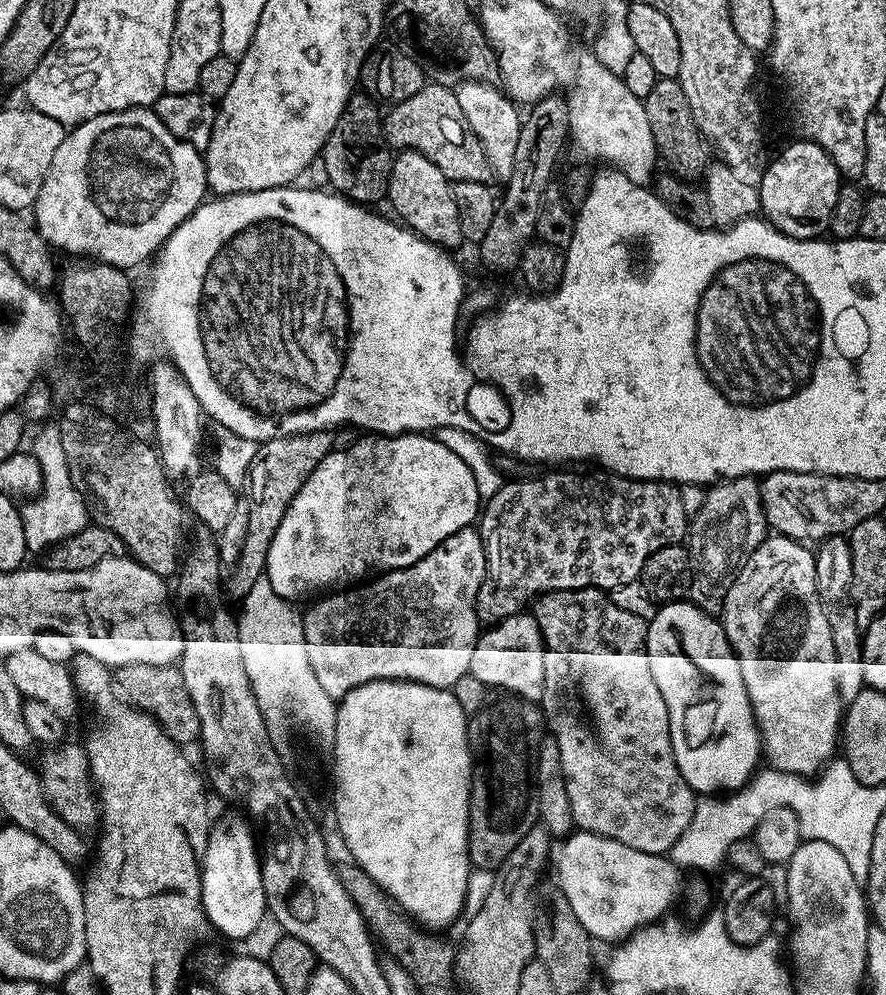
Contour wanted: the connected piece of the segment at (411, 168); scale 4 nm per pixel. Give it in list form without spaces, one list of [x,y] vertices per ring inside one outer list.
[[[397,151],[388,175],[386,200],[392,203],[393,210],[397,212],[395,215],[417,236],[423,236],[425,240],[439,244],[445,250],[453,250],[465,243],[462,226],[458,222],[458,206],[454,203],[452,184],[446,174],[442,174],[442,170],[430,162],[430,158],[417,152]]]

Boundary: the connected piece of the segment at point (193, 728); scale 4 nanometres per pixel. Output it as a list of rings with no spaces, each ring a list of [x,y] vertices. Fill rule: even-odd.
[[[122,664],[115,669],[114,687],[121,700],[134,708],[153,716],[162,726],[162,730],[176,744],[181,746],[195,745],[200,738],[198,710],[194,710],[194,702],[190,702],[190,694],[186,694],[186,682],[182,682],[179,667],[146,666],[145,664]]]

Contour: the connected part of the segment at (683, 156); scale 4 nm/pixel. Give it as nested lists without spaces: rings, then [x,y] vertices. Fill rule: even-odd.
[[[657,79],[654,90],[644,100],[646,118],[650,118],[650,130],[654,134],[656,150],[661,161],[669,164],[671,175],[681,180],[696,182],[705,175],[705,168],[710,163],[709,145],[700,135],[700,127],[694,122],[694,114],[690,110],[690,102],[686,102],[686,94],[682,90],[679,79]]]

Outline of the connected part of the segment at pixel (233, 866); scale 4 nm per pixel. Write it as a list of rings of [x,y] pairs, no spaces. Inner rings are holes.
[[[243,815],[241,816],[228,816],[225,820],[220,820],[217,824],[215,821],[211,825],[208,833],[208,845],[204,851],[204,863],[200,866],[202,870],[202,902],[204,903],[204,913],[208,916],[208,923],[215,931],[217,928],[222,935],[229,936],[232,940],[244,940],[247,936],[254,935],[259,930],[264,916],[266,920],[268,912],[268,899],[260,869],[262,856],[258,851],[258,836],[256,840],[255,834],[252,833],[253,825]]]

